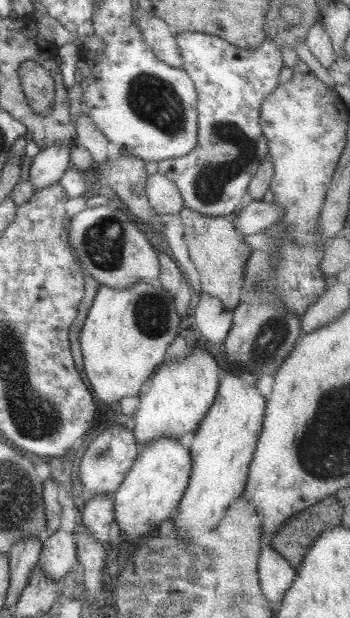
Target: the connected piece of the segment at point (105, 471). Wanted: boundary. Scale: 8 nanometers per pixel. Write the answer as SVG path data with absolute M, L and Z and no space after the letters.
M111 426L103 430L95 440L91 442L89 448L83 452L79 462L79 476L84 498L91 495L112 494L122 483L127 471L134 463L138 455L139 447L131 430L125 429L125 426Z

